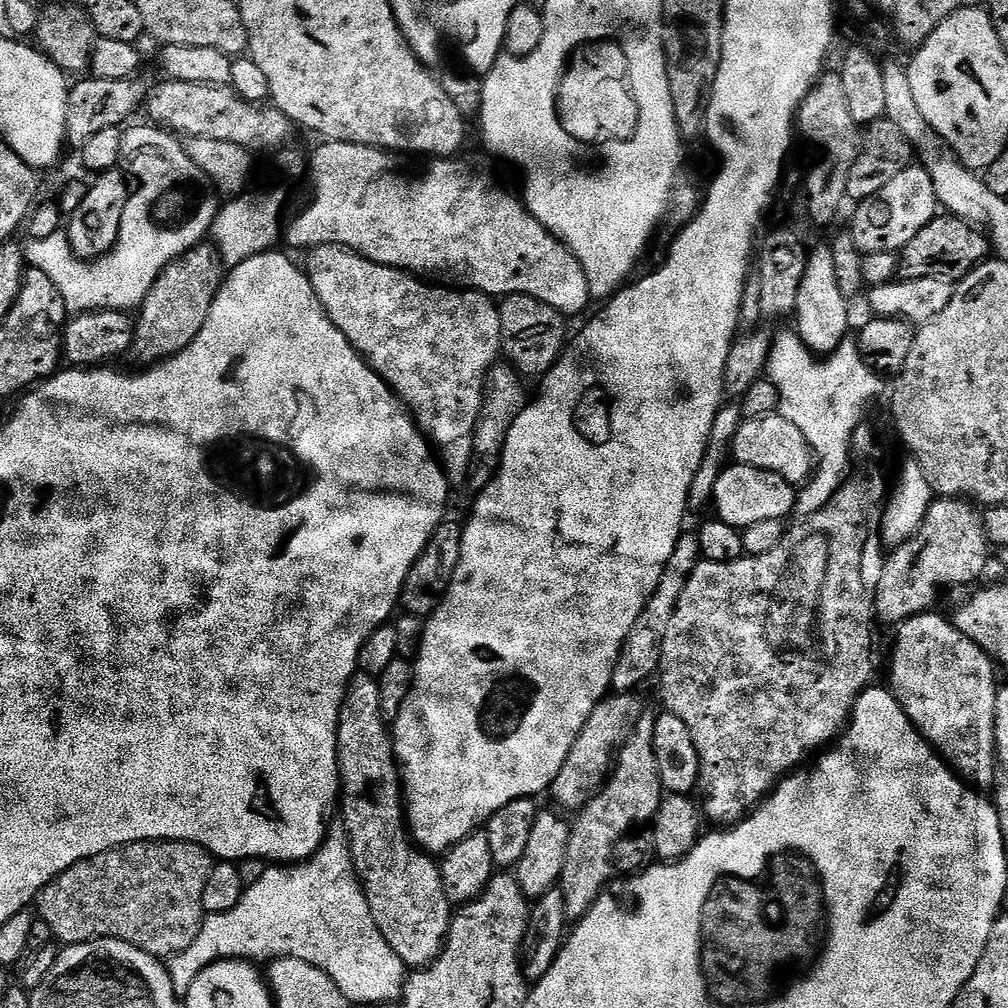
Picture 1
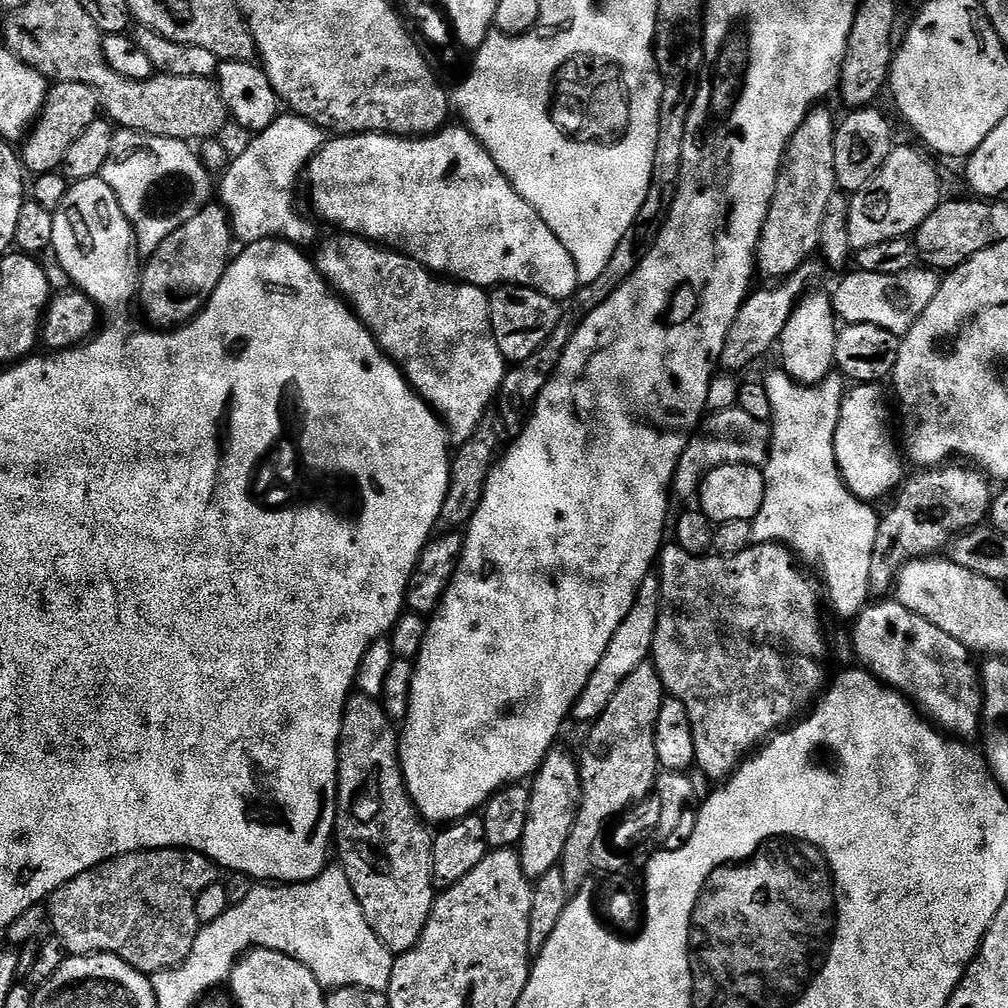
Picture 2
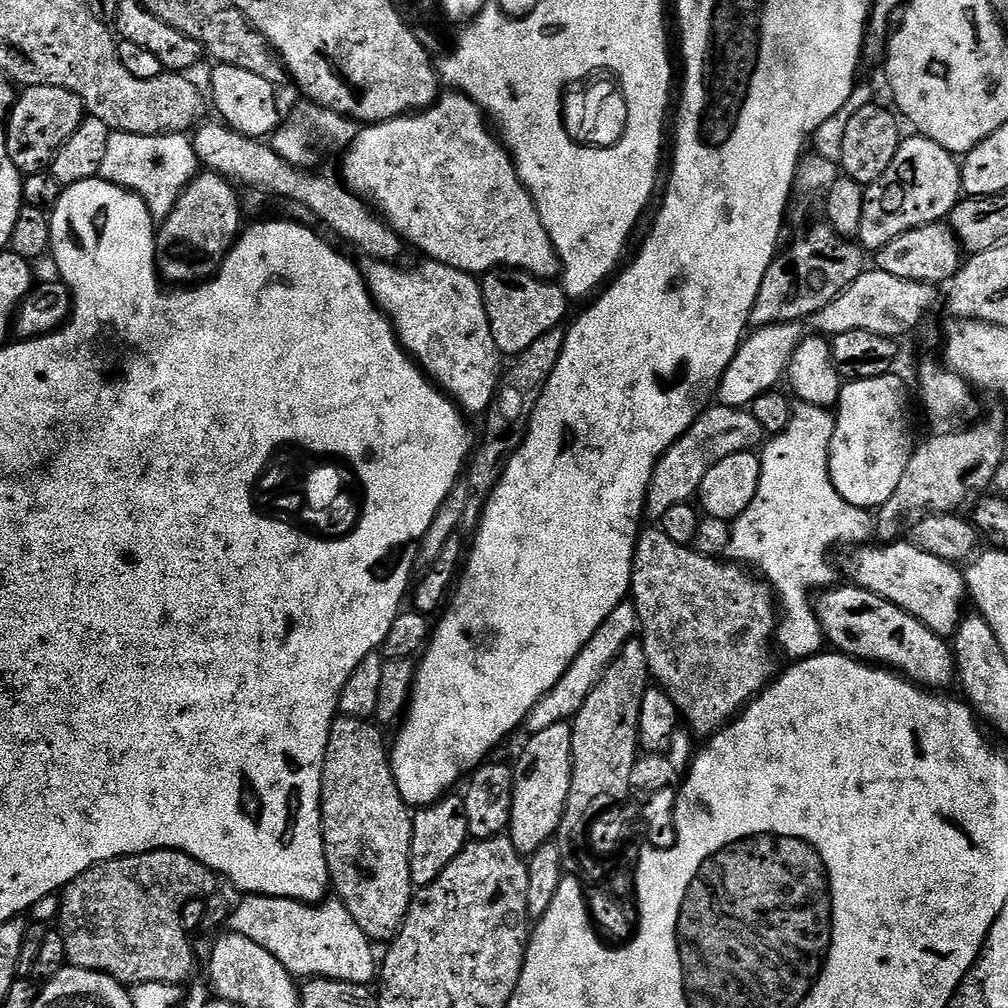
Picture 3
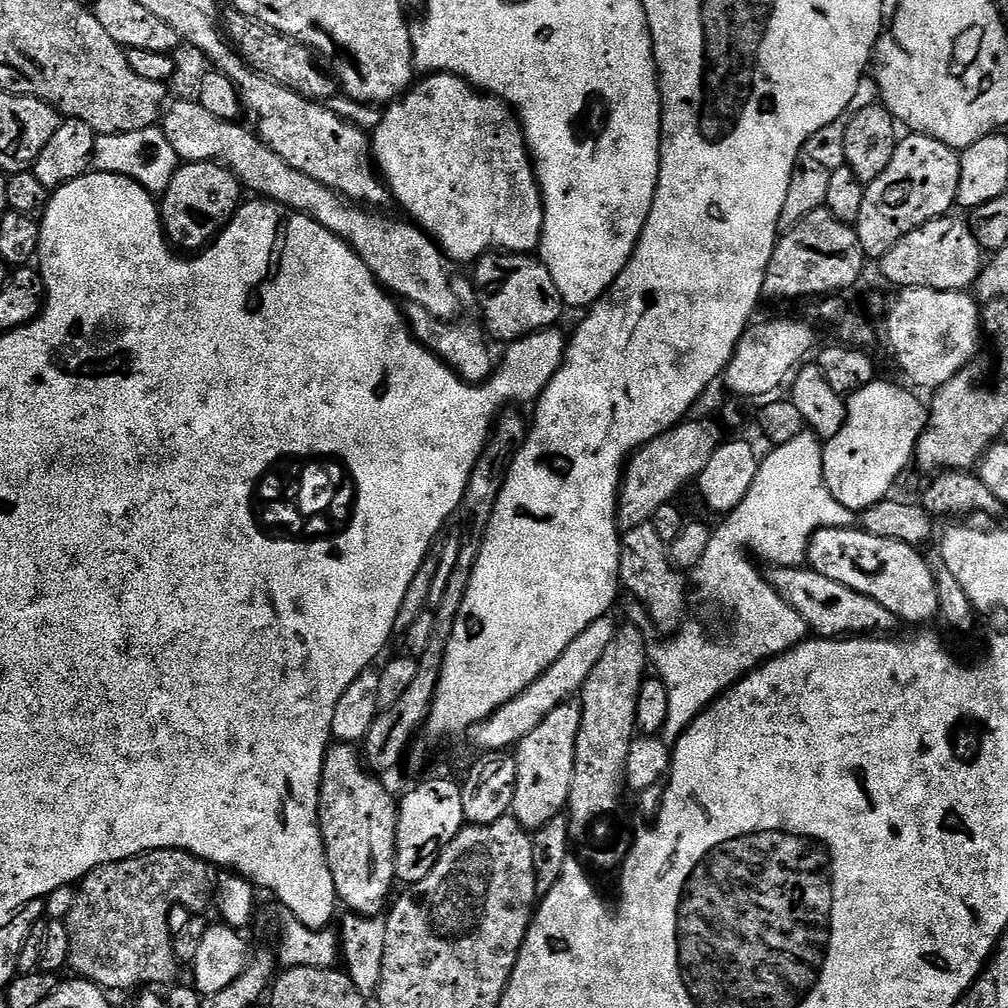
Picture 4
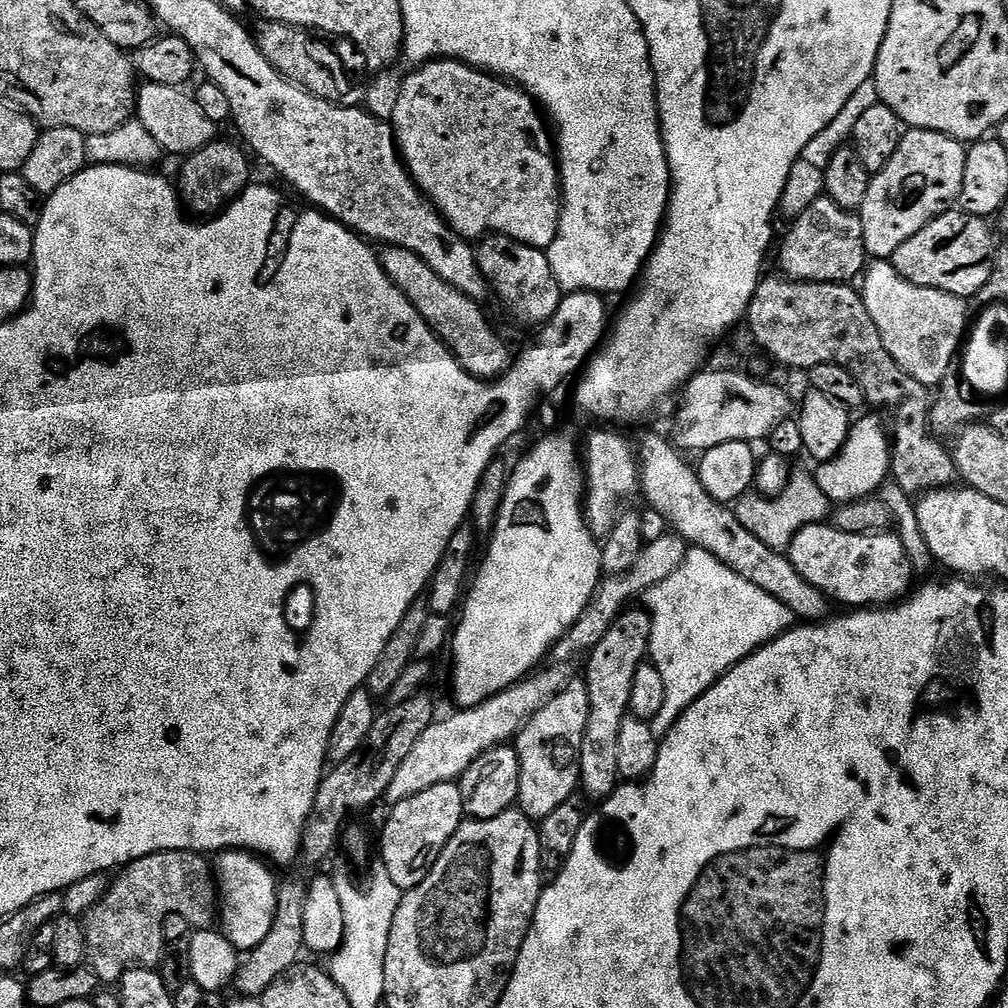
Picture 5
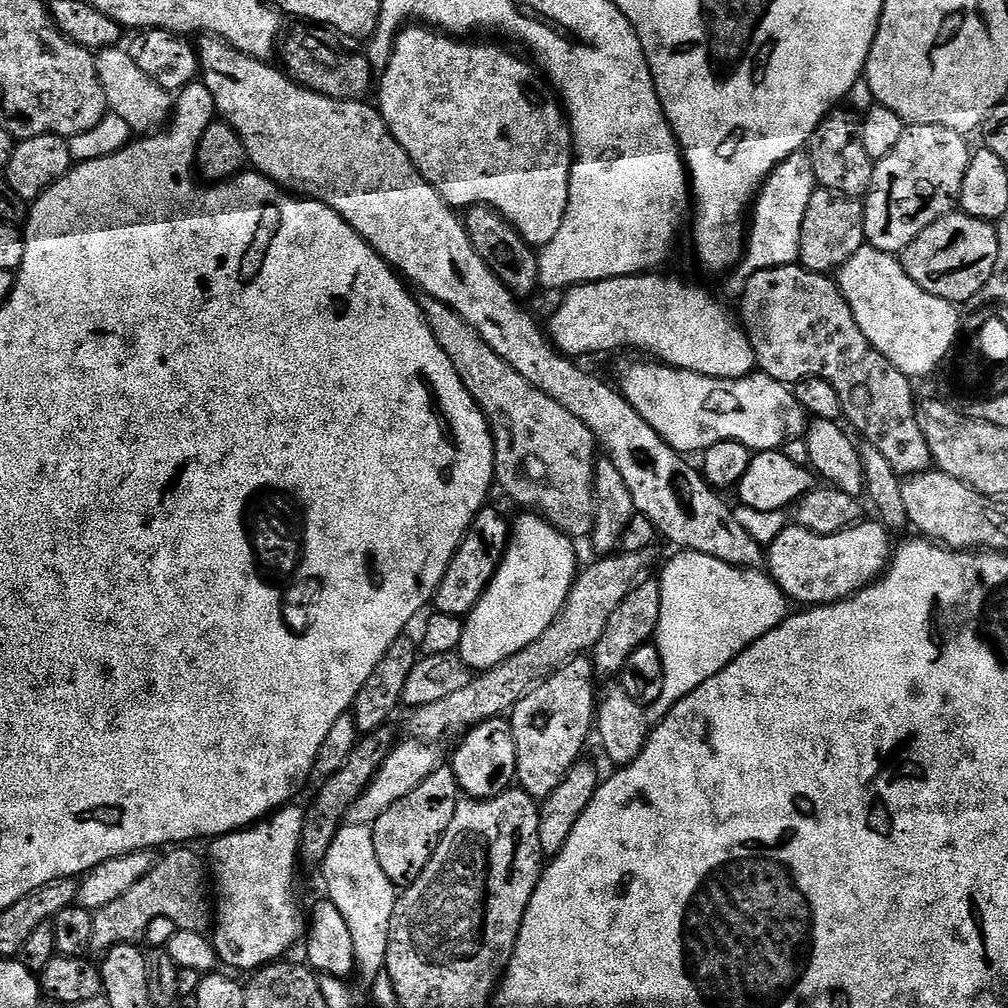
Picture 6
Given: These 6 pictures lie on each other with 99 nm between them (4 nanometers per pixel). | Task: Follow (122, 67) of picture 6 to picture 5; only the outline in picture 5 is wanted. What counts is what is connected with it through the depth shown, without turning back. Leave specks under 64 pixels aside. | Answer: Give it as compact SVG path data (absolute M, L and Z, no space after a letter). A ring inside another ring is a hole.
M147 82L139 85L136 93L135 119L140 121L146 130L150 130L154 142L165 153L173 152L179 158L187 158L192 153L202 150L202 146L209 144L211 140L217 139L217 121L211 120L198 106L195 95L189 94L184 88L174 86L158 86Z

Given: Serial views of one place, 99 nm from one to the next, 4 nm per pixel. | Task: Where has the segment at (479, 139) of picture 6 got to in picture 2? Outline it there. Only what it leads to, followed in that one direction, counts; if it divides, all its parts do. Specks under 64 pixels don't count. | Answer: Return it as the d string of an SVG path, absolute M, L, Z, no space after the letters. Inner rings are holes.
M445 126L433 135L415 138L365 132L354 136L337 135L335 138L329 139L324 147L312 157L312 163L306 169L307 175L313 176L312 204L316 207L317 214L328 224L340 224L339 231L341 233L363 236L365 240L371 240L374 244L403 252L411 260L417 260L429 272L443 274L453 281L473 284L485 290L499 288L501 284L517 284L538 290L551 300L568 301L581 283L578 278L578 270L574 266L574 260L570 258L566 246L562 246L562 242L558 242L554 230L550 230L550 226L546 226L546 222L542 222L542 218L538 218L536 211L522 199L518 190L514 190L514 186L508 181L506 174L502 174L502 170L498 170L494 158L490 158L490 154L476 140L476 135L463 126L452 127Z

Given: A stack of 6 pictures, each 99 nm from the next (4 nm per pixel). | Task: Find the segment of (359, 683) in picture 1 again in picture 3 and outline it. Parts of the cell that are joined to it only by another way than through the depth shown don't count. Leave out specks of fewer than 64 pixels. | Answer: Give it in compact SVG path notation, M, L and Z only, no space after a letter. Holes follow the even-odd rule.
M337 715L336 719L332 722L330 738L326 746L326 754L324 755L324 785L320 791L320 821L324 823L324 853L328 863L328 878L335 895L343 900L346 907L350 910L350 914L354 914L354 922L358 922L358 926L362 926L362 930L366 933L369 940L373 942L379 942L379 940L384 940L383 942L391 941L404 924L408 907L412 904L414 885L410 878L410 846L412 845L413 815L413 809L402 798L402 794L396 785L396 779L392 773L390 748L387 743L384 745L383 734L368 720Z

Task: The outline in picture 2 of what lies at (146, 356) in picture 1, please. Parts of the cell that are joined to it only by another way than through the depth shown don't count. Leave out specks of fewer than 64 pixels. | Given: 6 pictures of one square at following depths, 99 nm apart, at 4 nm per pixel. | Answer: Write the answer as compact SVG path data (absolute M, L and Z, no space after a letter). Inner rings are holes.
M209 202L194 214L152 256L143 261L144 269L138 272L138 304L144 307L143 319L153 329L171 330L188 323L206 305L218 290L218 282L226 274L233 259L232 226L228 223L228 209L216 202Z

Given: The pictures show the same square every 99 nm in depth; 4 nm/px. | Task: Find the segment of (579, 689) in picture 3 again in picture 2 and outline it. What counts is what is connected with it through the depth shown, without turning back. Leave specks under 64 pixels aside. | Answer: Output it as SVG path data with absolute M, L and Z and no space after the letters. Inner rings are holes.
M650 574L644 579L630 614L626 614L622 626L618 626L614 638L610 638L610 646L606 646L606 654L602 654L602 662L594 670L594 674L590 674L590 682L586 682L582 694L576 699L571 714L573 721L577 720L578 723L587 725L599 718L602 710L610 706L610 698L614 698L618 686L622 686L622 682L626 682L626 678L630 678L630 674L634 674L634 670L638 670L638 666L645 664L651 657L659 613L660 582L655 575Z

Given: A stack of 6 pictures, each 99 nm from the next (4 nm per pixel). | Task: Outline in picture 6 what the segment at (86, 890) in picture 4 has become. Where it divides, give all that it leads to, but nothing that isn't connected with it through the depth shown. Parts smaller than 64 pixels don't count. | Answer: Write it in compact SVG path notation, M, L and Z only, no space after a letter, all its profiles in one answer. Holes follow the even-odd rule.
M176 846L165 851L163 853L165 856L161 860L159 857L153 863L146 878L134 882L134 886L130 886L130 890L126 890L126 894L122 894L122 898L110 902L110 906L102 906L102 910L92 913L94 934L90 938L90 942L93 953L103 954L119 944L135 944L143 941L147 927L150 926L150 922L153 922L154 918L170 918L171 922L176 924L177 929L185 932L204 932L206 928L204 924L211 925L213 923L214 904L210 899L210 872L202 856L202 861L200 861L199 854L191 852L190 849L191 847L188 846Z

